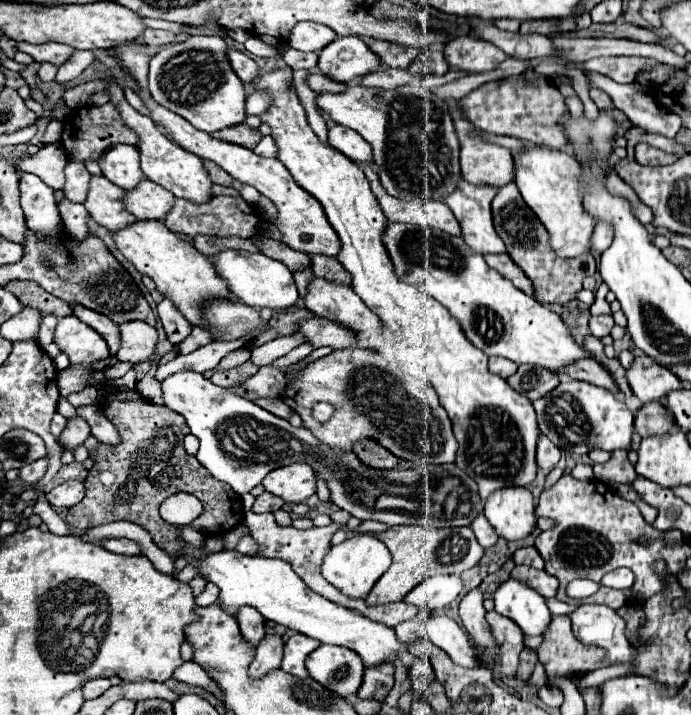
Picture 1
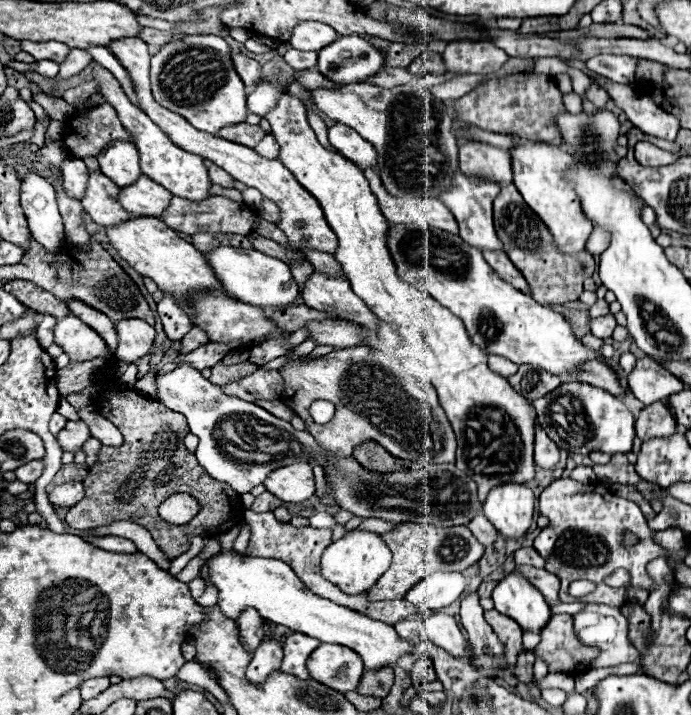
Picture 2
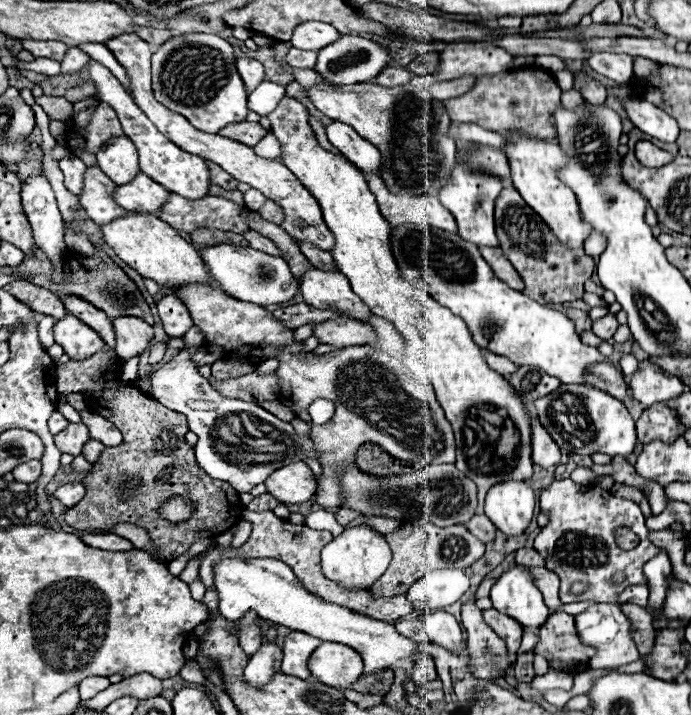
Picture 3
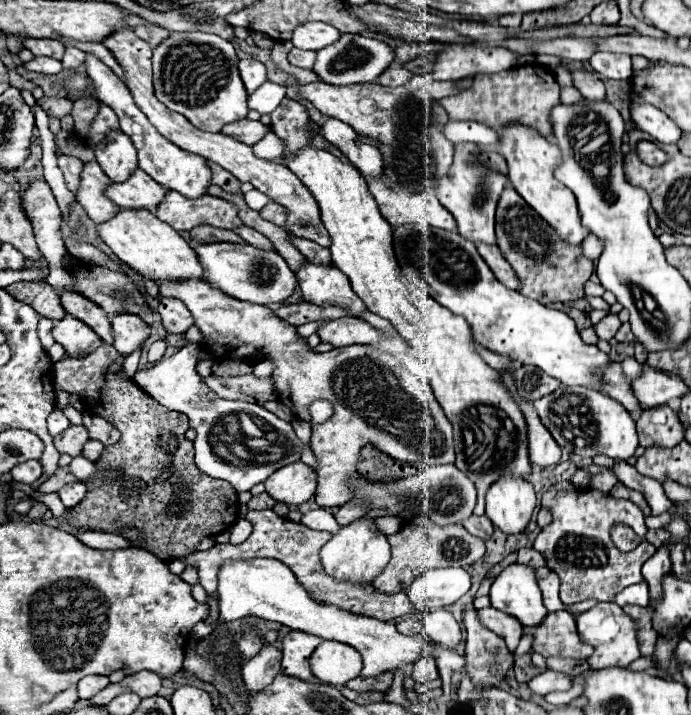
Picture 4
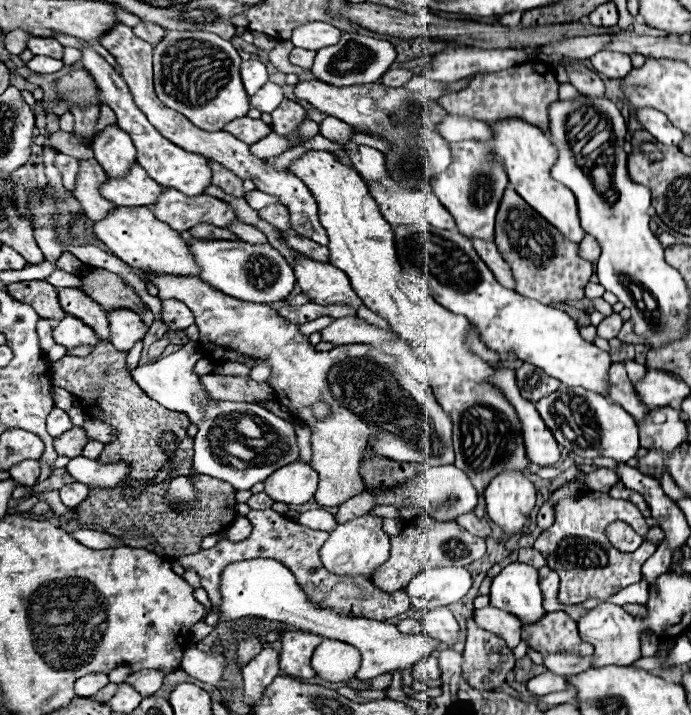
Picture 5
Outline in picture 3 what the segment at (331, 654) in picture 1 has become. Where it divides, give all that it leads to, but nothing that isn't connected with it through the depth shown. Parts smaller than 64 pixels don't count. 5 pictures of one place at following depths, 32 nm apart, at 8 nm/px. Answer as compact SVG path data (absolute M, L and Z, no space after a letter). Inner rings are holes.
M322 642L312 652L308 668L318 682L346 690L354 680L362 676L362 658L346 644Z

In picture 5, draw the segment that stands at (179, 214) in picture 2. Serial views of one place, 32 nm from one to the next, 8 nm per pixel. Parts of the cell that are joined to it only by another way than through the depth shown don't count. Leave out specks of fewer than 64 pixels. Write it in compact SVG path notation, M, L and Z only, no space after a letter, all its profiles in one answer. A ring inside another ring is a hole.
M174 188L162 190L160 198L152 206L152 212L158 220L170 224L170 228L176 232L190 230L194 224L202 222L226 228L230 220L236 220L230 204L206 194L186 196Z

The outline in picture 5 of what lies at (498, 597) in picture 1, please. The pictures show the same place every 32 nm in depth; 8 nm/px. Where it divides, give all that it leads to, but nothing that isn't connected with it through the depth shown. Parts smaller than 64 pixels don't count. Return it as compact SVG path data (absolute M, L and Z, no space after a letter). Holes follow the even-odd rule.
M512 562L494 580L490 604L518 616L524 624L532 624L546 612L542 608L542 592L538 570L530 564Z

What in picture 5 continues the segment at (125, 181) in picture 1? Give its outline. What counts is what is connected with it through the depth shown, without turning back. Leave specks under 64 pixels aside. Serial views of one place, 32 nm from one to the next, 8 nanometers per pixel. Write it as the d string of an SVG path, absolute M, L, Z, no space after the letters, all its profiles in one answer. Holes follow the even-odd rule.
M116 124L106 126L92 142L92 150L108 176L122 176L134 162L134 144Z

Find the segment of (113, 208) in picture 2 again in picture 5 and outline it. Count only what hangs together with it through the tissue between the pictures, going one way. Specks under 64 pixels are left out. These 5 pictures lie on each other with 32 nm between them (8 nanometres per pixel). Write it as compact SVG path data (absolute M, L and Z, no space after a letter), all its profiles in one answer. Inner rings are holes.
M94 158L80 160L80 168L76 174L76 188L72 190L72 194L82 204L82 210L90 220L102 220L102 216L106 216L106 212L114 208L114 204L102 198L98 192L102 180L106 180L106 172Z

